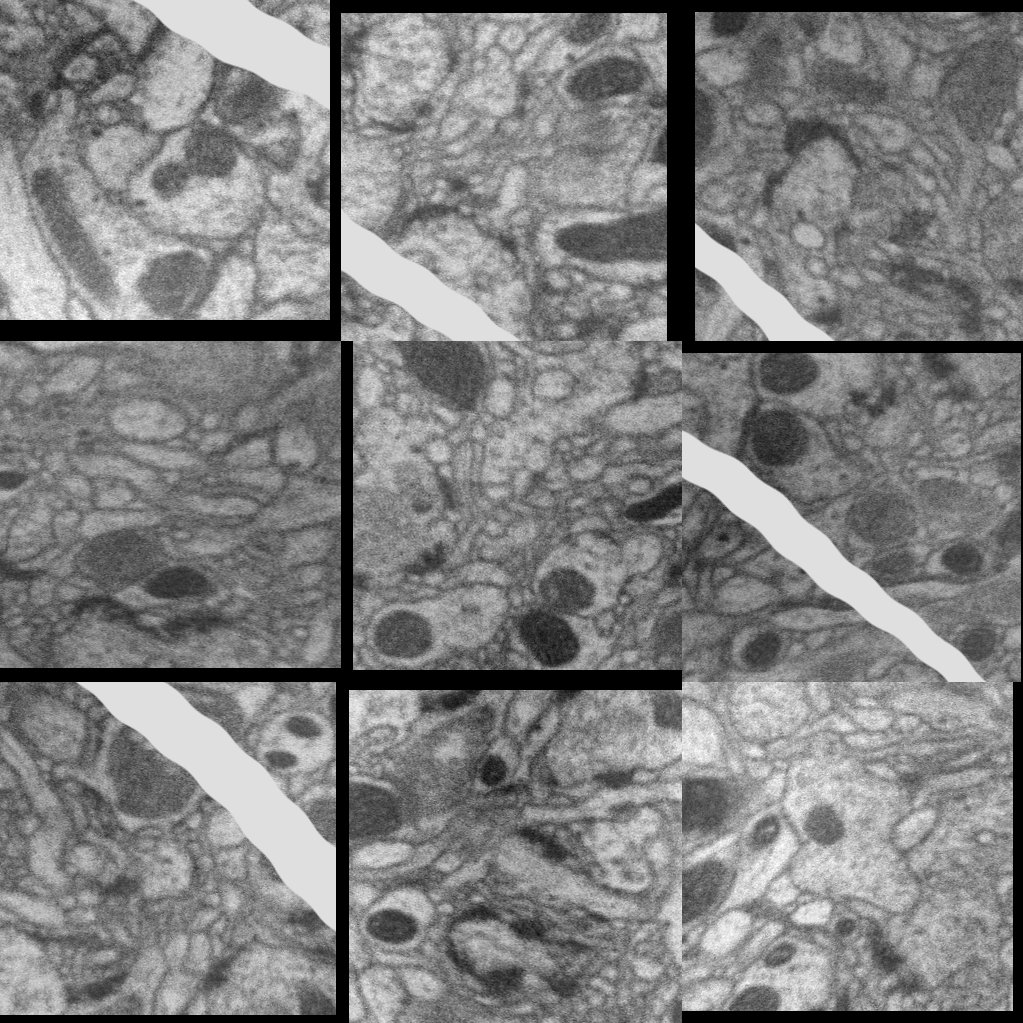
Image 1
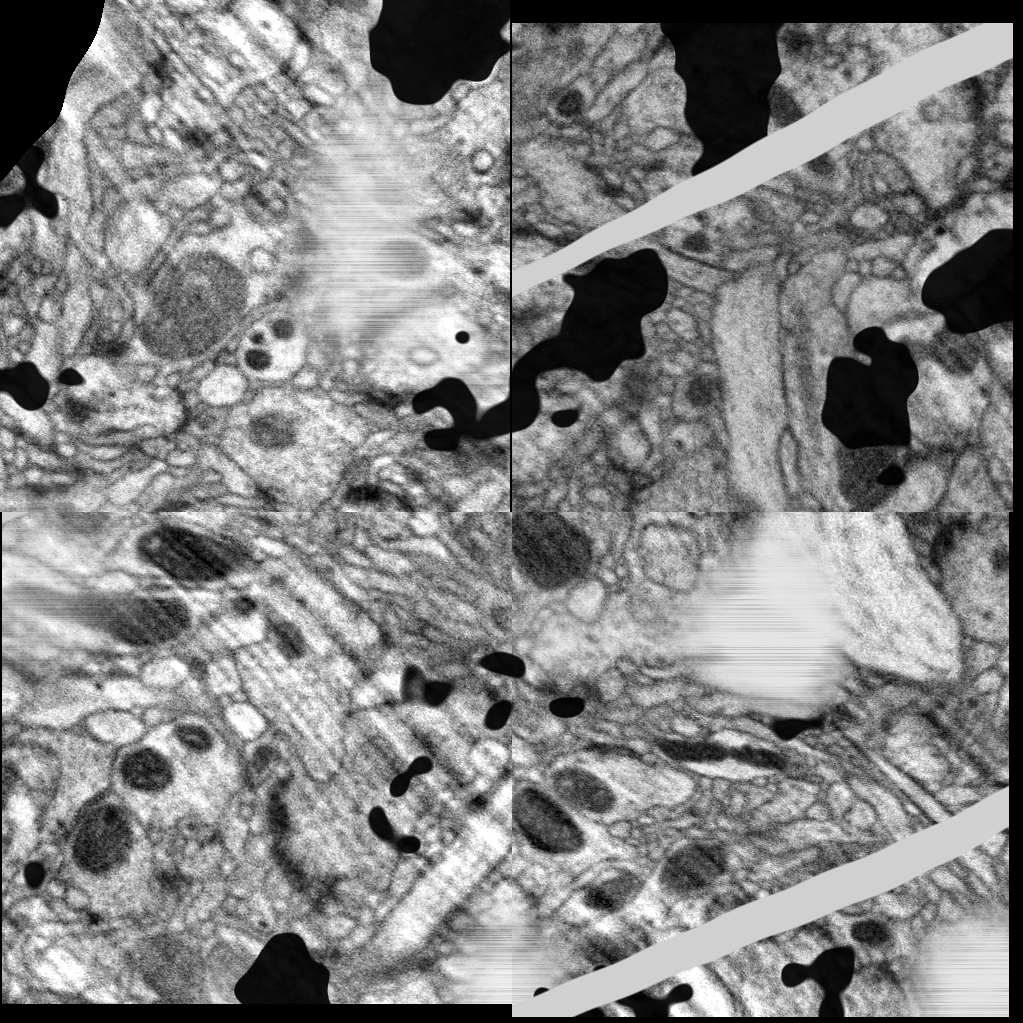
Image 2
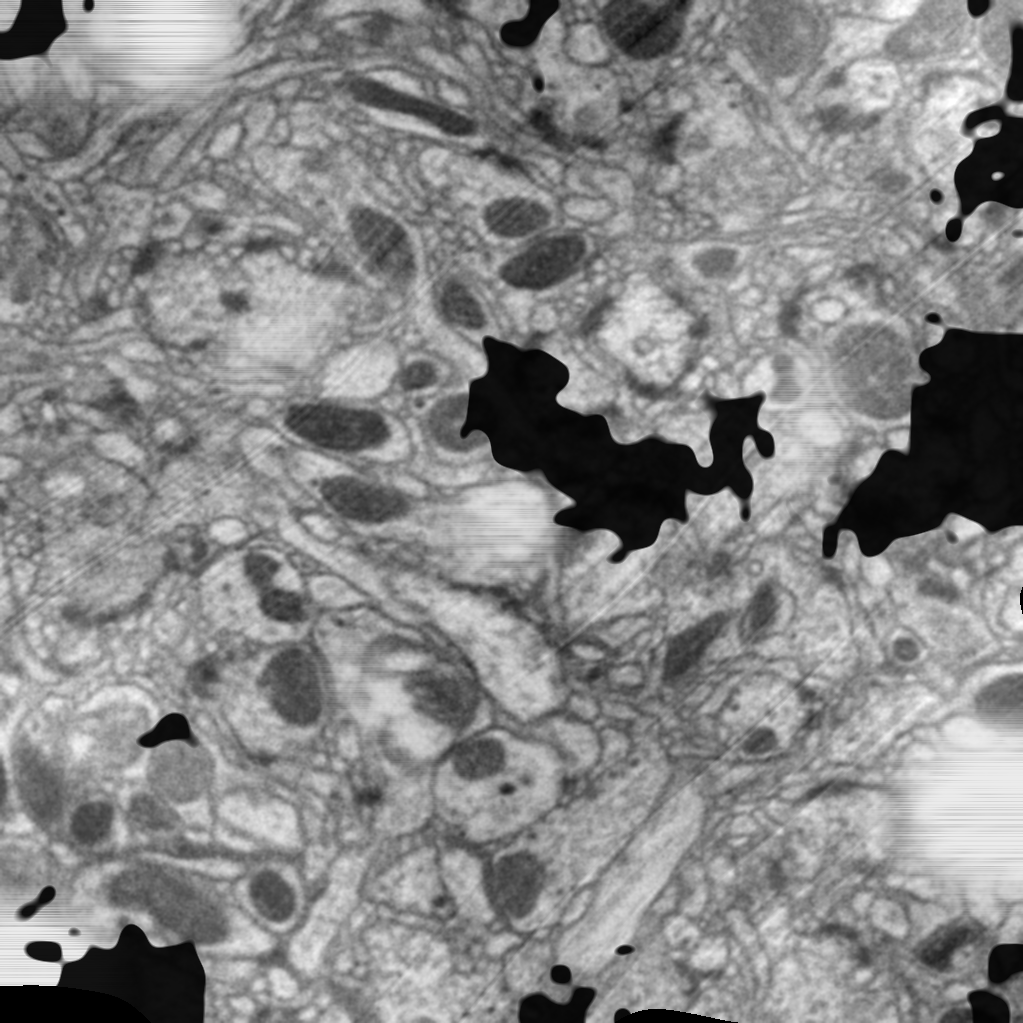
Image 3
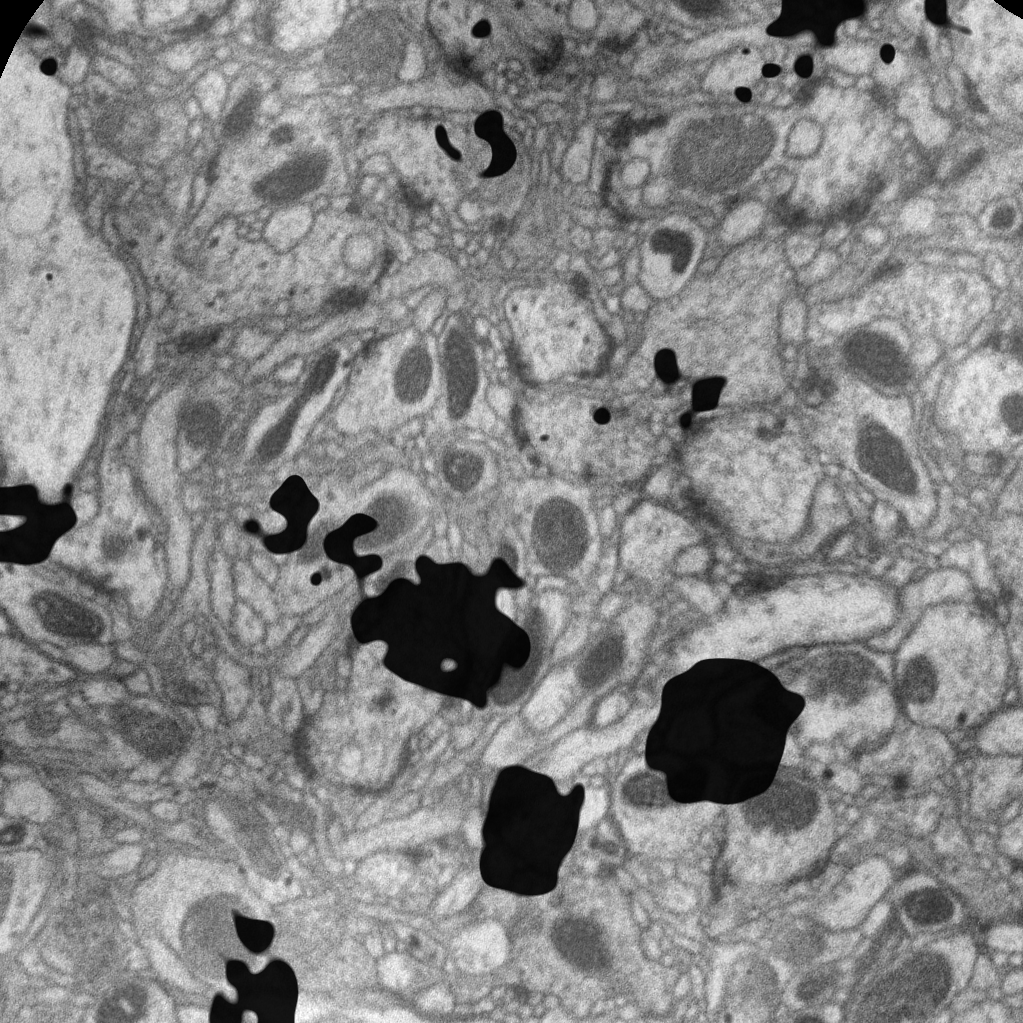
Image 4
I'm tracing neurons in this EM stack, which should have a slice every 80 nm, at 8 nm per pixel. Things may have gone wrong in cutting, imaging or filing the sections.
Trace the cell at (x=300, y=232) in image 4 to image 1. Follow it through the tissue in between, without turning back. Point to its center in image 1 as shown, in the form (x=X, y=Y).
(x=500, y=397)

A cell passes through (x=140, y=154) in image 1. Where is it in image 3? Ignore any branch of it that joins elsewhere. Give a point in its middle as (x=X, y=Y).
(x=580, y=744)

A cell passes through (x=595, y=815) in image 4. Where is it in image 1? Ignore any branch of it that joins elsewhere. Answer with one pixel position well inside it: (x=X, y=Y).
(x=816, y=914)

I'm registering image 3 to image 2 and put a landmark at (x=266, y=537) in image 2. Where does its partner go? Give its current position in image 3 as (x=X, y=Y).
(x=282, y=383)

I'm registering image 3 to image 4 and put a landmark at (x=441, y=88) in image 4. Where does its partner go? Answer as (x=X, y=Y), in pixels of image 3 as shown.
(x=788, y=112)

